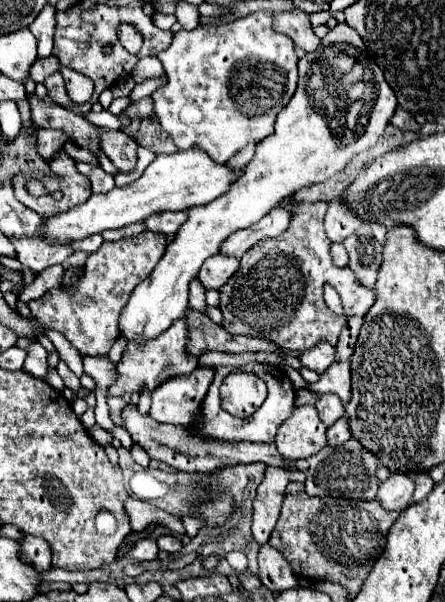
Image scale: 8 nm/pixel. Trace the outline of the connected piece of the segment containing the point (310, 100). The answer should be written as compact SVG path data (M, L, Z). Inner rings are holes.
M339 23L321 39L321 45L315 51L299 59L299 87L287 107L279 111L275 133L257 143L253 159L243 167L227 193L203 207L191 207L187 211L189 219L175 233L153 273L135 287L129 303L123 307L119 317L121 337L139 345L169 329L173 321L185 315L189 281L199 273L207 257L219 253L221 243L231 233L257 223L267 211L303 187L327 181L343 171L357 153L371 149L379 141L397 109L397 97L383 79L383 71L379 71L375 61L367 55L363 39L357 39L359 34L353 28ZM355 69L363 71L359 79L353 75ZM365 73L367 89L363 89ZM367 91L373 105L371 109L359 109L359 127L353 127L347 123L347 115L353 101L367 95Z

